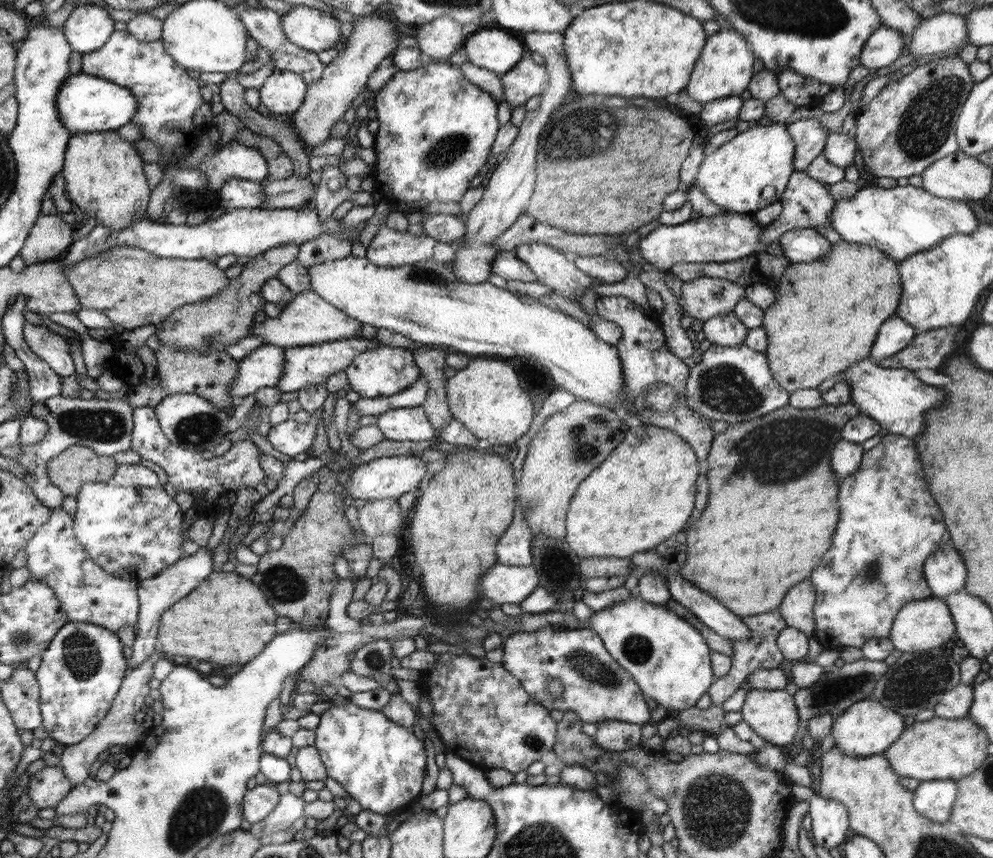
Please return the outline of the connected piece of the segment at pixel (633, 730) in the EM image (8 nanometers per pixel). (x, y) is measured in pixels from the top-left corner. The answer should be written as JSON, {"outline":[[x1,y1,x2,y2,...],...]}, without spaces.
{"outline":[[604,720,597,723,598,732,593,737,596,744,609,751,623,751,641,746,642,725]]}

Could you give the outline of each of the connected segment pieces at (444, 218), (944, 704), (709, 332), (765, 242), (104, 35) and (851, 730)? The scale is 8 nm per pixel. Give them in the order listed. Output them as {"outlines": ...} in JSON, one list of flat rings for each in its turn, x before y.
{"outlines":[[[423,213,420,222,426,236,430,236,434,241,452,243,465,237,465,220,461,215]],[[960,683,952,690,946,691,934,706,935,717,962,719,968,717,972,707,973,685]],[[733,312,713,316,703,324,705,338,718,346,744,345,748,329]],[[794,171,790,175,786,190,782,193,779,202,782,204,780,217,762,230,762,238,760,238,762,249,766,249,770,242,777,242,790,230,802,228,820,230,831,226,830,213,834,208,835,200,830,196,824,183,812,178,806,171]],[[79,4,73,8,63,30,69,45,81,53,100,50,114,33,114,20,104,7]],[[870,699,852,704,843,713,842,716,838,716,834,720,830,734,834,737,834,748,838,748,844,754,853,757,870,757,875,754,882,754,900,739,900,735,908,726,902,714,898,714,898,712,882,706,882,703]]]}

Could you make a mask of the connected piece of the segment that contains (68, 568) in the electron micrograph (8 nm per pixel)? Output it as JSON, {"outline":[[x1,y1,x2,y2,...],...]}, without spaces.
{"outline":[[62,507,50,508,50,512,49,520,38,529,38,532,24,548,28,553,28,560,24,567,30,569,31,578,42,579,55,590,57,599,61,602,61,611,65,614,67,620,66,624,68,622,98,623,100,626,108,627,114,632,125,626,134,627,140,616,138,582,118,578,116,575,103,569,97,562,92,561,87,550,75,536,73,518,64,512]]}

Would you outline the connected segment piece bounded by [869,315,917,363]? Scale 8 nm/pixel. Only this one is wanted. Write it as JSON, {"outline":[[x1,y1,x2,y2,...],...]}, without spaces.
{"outline":[[893,315,882,324,877,332,869,359,873,363,880,363,887,357,894,356,909,342,912,342,916,334,913,326,904,322,899,316]]}

